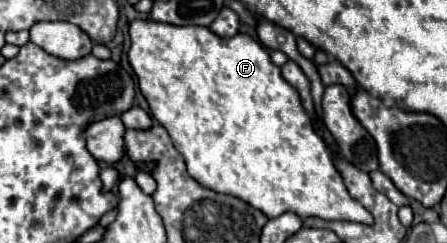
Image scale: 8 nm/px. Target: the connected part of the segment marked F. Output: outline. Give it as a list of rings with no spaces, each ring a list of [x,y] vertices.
[[[132,20],[128,32],[130,32],[128,62],[130,62],[130,66],[132,66],[132,70],[134,70],[136,78],[138,78],[138,88],[144,94],[152,116],[168,130],[176,150],[184,156],[186,166],[188,166],[188,174],[192,178],[196,178],[204,188],[216,190],[220,194],[230,194],[230,196],[242,198],[250,206],[262,210],[268,218],[276,218],[276,216],[280,216],[284,212],[294,212],[294,214],[298,214],[302,218],[306,218],[306,216],[320,216],[322,220],[350,220],[350,222],[372,224],[372,214],[348,194],[348,190],[346,190],[346,186],[342,182],[342,176],[334,168],[334,162],[330,158],[328,146],[314,132],[312,118],[300,106],[300,98],[298,98],[296,90],[282,78],[280,68],[270,60],[270,54],[266,52],[266,48],[260,42],[256,42],[248,34],[236,34],[232,38],[220,38],[218,34],[214,34],[206,26],[174,26],[174,24],[154,22],[154,20]]]

